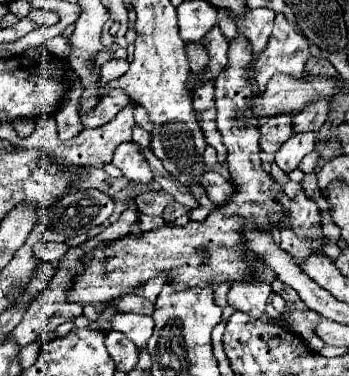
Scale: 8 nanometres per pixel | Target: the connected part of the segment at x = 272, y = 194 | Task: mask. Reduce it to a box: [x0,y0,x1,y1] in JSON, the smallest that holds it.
[68,36,286,304]

